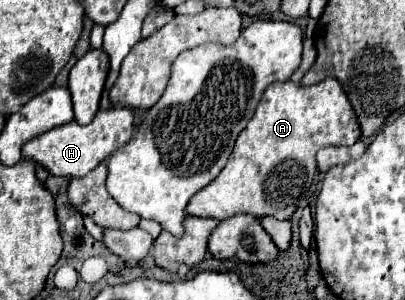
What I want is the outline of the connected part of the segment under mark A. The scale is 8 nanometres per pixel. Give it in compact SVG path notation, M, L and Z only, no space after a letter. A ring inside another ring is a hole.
M325 78L315 86L303 86L291 80L275 82L267 86L253 118L237 136L235 148L221 176L191 198L187 214L217 220L225 220L235 214L289 220L295 206L313 184L317 172L315 154L333 144L351 146L359 138L361 126L357 114L339 80Z

